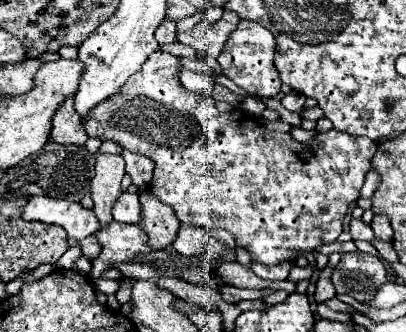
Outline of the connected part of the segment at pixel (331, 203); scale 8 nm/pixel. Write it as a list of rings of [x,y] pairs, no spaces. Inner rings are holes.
[[[160,49],[154,51],[116,95],[88,111],[84,121],[86,133],[100,141],[116,141],[124,149],[152,159],[156,169],[150,191],[176,211],[180,223],[230,231],[236,243],[246,247],[258,263],[276,265],[286,259],[294,261],[300,253],[314,251],[316,245],[336,241],[342,233],[348,205],[360,197],[378,143],[368,137],[354,137],[332,129],[318,133],[314,143],[306,147],[294,141],[290,133],[266,129],[256,117],[242,109],[220,113],[212,97],[190,93],[180,85],[180,71],[182,65],[174,55]]]

